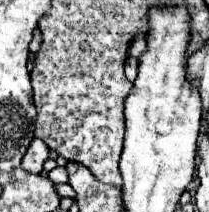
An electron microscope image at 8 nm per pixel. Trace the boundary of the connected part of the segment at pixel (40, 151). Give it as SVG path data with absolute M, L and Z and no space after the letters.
M33 140L25 158L23 158L23 168L31 174L41 174L45 160L49 158L49 148L41 140Z

